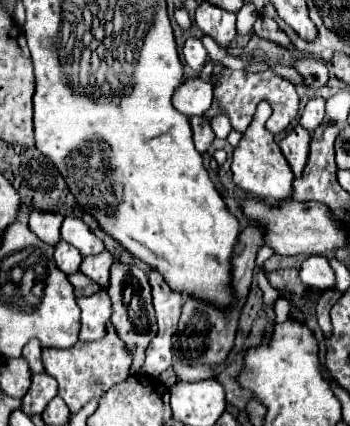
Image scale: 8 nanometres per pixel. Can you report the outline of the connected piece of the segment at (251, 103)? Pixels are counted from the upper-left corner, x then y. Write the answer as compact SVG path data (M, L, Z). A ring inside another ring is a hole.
M228 68L222 70L222 74L218 74L216 78L216 86L214 86L214 102L208 110L208 114L204 116L206 120L212 120L218 114L226 114L230 118L230 124L236 132L244 134L244 130L250 126L252 116L256 112L256 106L266 100L272 106L272 116L266 122L266 130L272 134L278 134L282 130L286 130L286 126L296 118L298 114L298 92L296 86L288 80L278 76L274 70L262 70L262 72L246 72L246 70L232 70L228 72Z

